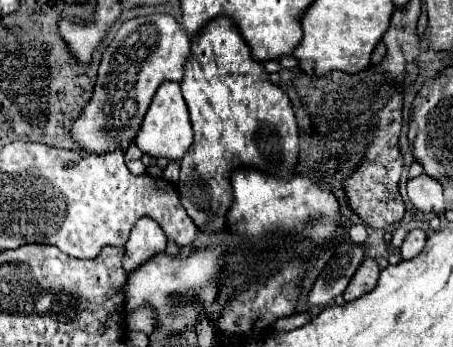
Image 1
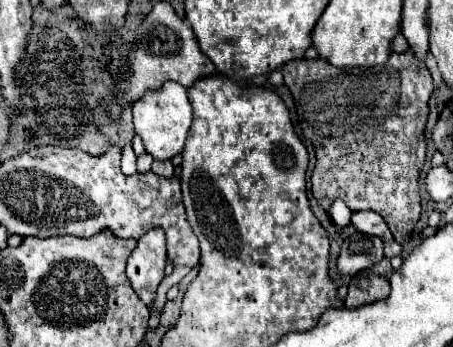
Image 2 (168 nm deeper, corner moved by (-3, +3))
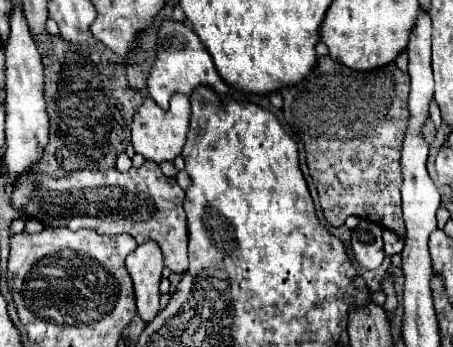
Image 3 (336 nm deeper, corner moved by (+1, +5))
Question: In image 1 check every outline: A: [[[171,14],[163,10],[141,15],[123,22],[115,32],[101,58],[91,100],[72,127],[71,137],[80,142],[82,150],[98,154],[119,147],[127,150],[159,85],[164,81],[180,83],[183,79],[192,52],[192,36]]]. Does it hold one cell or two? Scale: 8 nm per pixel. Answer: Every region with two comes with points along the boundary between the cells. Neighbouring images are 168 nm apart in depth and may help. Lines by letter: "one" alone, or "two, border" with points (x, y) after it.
A: one

